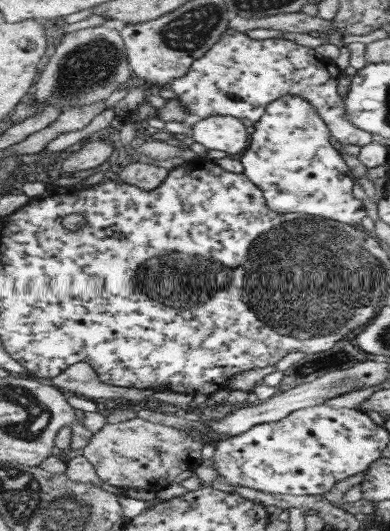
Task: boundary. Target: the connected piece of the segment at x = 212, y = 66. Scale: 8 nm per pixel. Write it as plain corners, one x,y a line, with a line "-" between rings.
226,30
205,56
198,58
189,74
175,79
169,87
193,120
212,116
247,118
260,121
268,106
285,96
302,96
313,103
320,119
341,144
365,146
371,136
348,121
344,100
337,94
336,82
340,70
331,59
324,58
314,48
280,38
254,40
241,30

